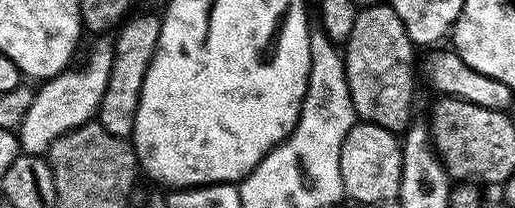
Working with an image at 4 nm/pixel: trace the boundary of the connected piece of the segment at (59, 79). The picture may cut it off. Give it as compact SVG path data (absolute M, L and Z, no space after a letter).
M101 40L89 52L89 61L82 68L76 66L52 76L34 91L31 110L23 118L19 129L19 148L22 153L40 156L48 153L49 148L63 134L72 128L90 123L97 115L107 82L111 78L113 65L113 40Z

